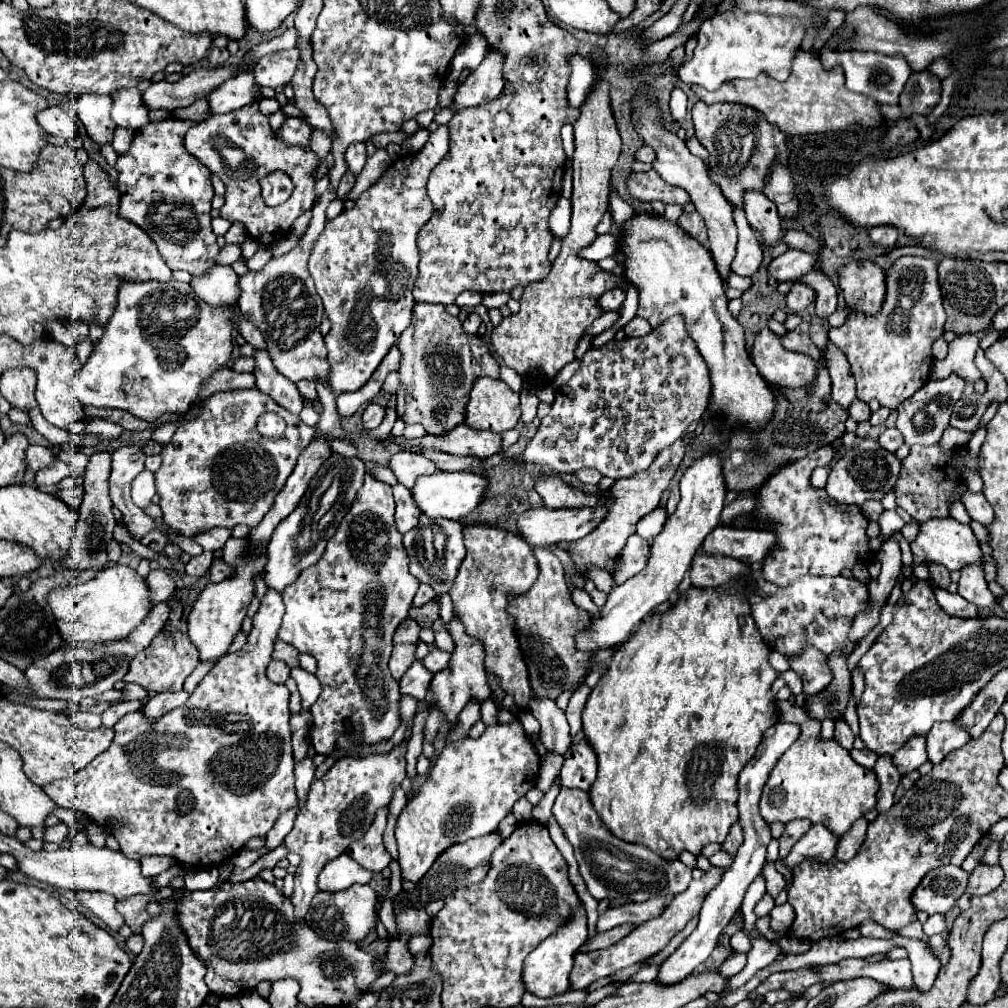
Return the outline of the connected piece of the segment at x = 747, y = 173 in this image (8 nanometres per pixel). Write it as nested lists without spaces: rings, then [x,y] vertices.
[[[698,101],[692,109],[694,129],[702,131],[718,131],[716,139],[700,139],[700,143],[708,149],[708,177],[722,189],[724,197],[738,209],[744,207],[742,197],[746,191],[764,191],[766,175],[774,161],[786,165],[788,161],[788,137],[782,135],[774,125],[770,125],[762,113],[748,105],[732,105],[732,119],[730,119],[730,105],[728,103],[714,103],[706,105]]]

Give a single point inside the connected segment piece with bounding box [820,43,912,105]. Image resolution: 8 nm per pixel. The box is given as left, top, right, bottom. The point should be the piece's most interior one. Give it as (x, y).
(881, 77)

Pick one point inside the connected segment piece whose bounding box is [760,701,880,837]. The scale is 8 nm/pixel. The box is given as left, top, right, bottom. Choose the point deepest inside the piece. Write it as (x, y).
(816, 780)

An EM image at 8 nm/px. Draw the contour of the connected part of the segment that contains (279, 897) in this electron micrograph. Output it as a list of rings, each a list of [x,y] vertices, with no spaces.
[[[260,877],[242,881],[242,883],[230,883],[230,881],[226,881],[226,883],[222,883],[222,885],[214,887],[214,889],[208,889],[208,891],[192,891],[192,893],[186,893],[186,897],[182,899],[182,929],[188,933],[190,947],[194,949],[194,953],[202,959],[202,963],[204,963],[206,969],[208,969],[204,981],[206,981],[206,985],[210,987],[210,991],[212,991],[214,995],[218,995],[218,997],[236,997],[236,995],[240,995],[242,991],[254,989],[254,987],[256,987],[260,981],[264,981],[264,979],[268,979],[268,981],[296,979],[296,981],[300,983],[298,1001],[304,1003],[304,1005],[308,1005],[308,1007],[314,1007],[314,1005],[318,1005],[318,1003],[324,1003],[324,1005],[330,1005],[330,1007],[344,1007],[344,1005],[348,1005],[348,999],[350,999],[350,997],[354,997],[354,995],[366,991],[368,985],[380,975],[380,973],[374,973],[374,965],[372,965],[372,963],[374,963],[374,957],[376,957],[378,953],[382,953],[382,949],[386,949],[386,941],[384,941],[384,939],[376,939],[374,943],[370,943],[370,945],[366,945],[366,947],[358,947],[356,943],[348,943],[348,941],[330,943],[330,941],[318,937],[308,925],[304,925],[302,921],[298,921],[298,919],[294,917],[294,905],[292,905],[290,897],[286,897],[276,885],[266,883],[266,881],[262,881]]]

